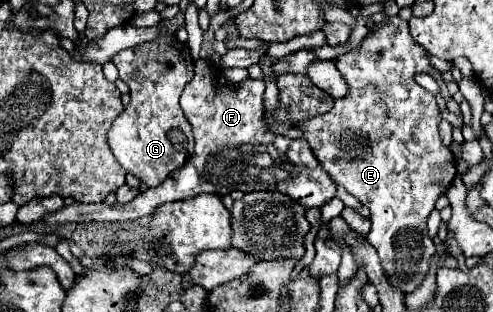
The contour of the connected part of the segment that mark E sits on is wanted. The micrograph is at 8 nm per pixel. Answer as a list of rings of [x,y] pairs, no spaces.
[[[389,17],[383,25],[367,33],[357,49],[333,59],[349,85],[349,93],[335,99],[331,111],[295,123],[295,127],[301,129],[303,137],[309,141],[319,165],[335,181],[335,185],[345,187],[353,197],[371,209],[373,227],[367,233],[367,241],[379,251],[383,271],[387,273],[391,285],[403,293],[415,291],[423,283],[423,277],[427,277],[427,267],[437,251],[435,243],[427,235],[427,217],[435,209],[437,197],[449,189],[449,183],[457,173],[455,157],[449,147],[441,143],[437,131],[441,121],[437,101],[413,79],[417,73],[429,73],[429,57],[427,49],[411,37],[407,21],[401,17]]]

